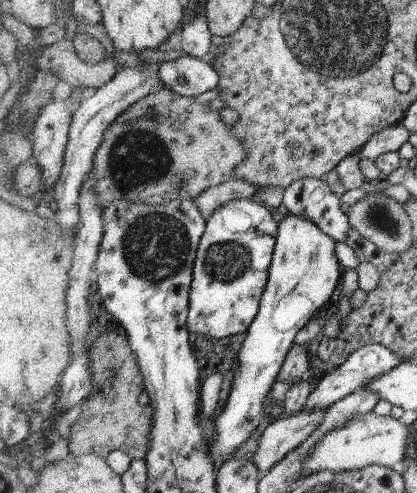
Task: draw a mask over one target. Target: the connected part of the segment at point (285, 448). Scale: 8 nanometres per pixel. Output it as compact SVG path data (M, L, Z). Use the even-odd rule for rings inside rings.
M326 410L315 412L300 411L295 415L283 415L278 421L269 424L259 440L259 448L253 456L259 472L265 474L285 456L307 440L315 428L323 422Z

